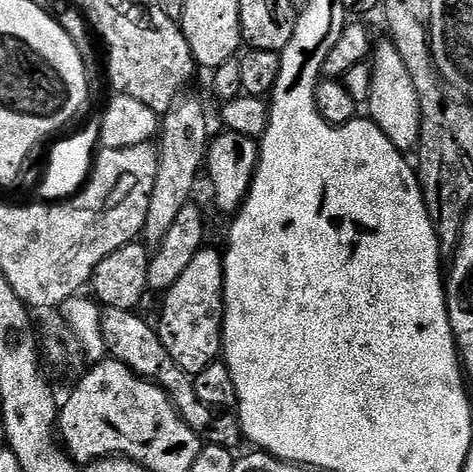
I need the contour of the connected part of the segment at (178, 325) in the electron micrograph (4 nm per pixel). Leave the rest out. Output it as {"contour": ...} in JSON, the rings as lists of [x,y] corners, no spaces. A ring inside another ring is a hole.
{"contour":[[[210,245],[203,246],[196,257],[192,257],[188,269],[180,273],[176,285],[172,285],[161,296],[162,312],[156,318],[158,336],[164,349],[168,349],[168,357],[172,357],[174,364],[191,377],[199,375],[222,353],[223,258],[221,250],[213,251]]]}

